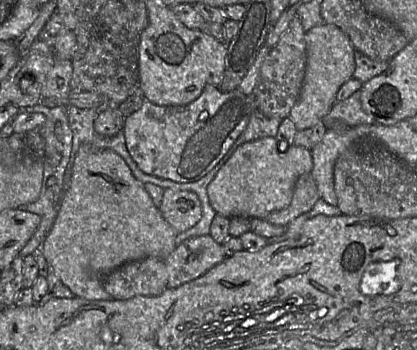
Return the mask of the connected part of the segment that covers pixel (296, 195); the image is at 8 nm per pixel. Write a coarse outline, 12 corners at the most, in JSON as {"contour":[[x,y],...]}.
{"contour":[[311,172],[295,183],[290,204],[264,219],[287,226],[310,211],[319,193]]}

